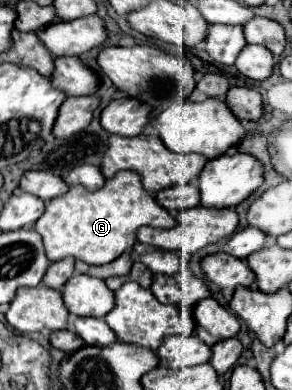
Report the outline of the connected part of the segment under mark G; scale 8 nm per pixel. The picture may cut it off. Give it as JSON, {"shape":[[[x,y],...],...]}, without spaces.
{"shape":[[[119,171],[113,179],[109,179],[97,191],[85,191],[85,189],[81,189],[81,185],[73,185],[65,195],[55,197],[49,203],[45,203],[45,213],[37,219],[35,231],[43,239],[45,255],[49,257],[49,261],[75,257],[89,265],[105,265],[109,261],[115,261],[117,257],[121,257],[127,249],[131,249],[135,245],[135,241],[137,241],[135,233],[141,225],[169,229],[175,225],[175,217],[167,209],[161,209],[161,205],[157,205],[157,201],[153,199],[153,195],[145,193],[141,179],[137,179],[137,173]]]}

